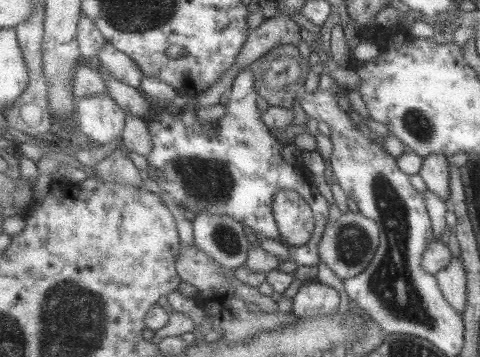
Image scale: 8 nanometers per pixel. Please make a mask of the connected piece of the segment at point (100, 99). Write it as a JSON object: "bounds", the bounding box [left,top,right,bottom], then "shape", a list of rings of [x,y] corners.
{"bounds":[78,92,126,146],"shape":[[[107,92],[78,99],[78,126],[96,146],[121,138],[126,110]]]}

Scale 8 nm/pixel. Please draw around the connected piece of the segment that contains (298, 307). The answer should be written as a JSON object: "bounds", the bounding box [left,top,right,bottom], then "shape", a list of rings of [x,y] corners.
{"bounds":[294,282,339,318],"shape":[[[306,282],[294,297],[294,314],[297,317],[316,318],[334,316],[339,310],[339,292],[323,282]]]}

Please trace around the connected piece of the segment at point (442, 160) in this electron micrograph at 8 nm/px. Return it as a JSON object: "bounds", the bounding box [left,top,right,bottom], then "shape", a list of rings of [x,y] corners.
{"bounds":[420,154,452,205],"shape":[[[430,154],[425,157],[420,176],[427,188],[439,194],[445,203],[451,205],[452,167],[449,156],[445,154]]]}

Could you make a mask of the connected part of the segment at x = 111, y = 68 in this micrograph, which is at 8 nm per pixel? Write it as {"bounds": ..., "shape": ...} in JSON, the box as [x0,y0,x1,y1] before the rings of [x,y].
{"bounds":[98,41,146,88],"shape":[[[107,41],[107,45],[103,45],[103,50],[99,53],[98,58],[102,66],[114,78],[137,88],[143,84],[143,78],[146,77],[143,69],[131,56],[113,46],[113,43]]]}

